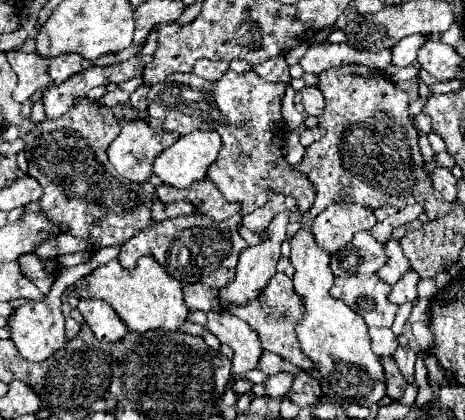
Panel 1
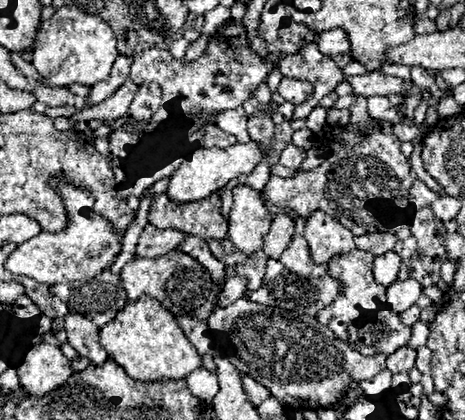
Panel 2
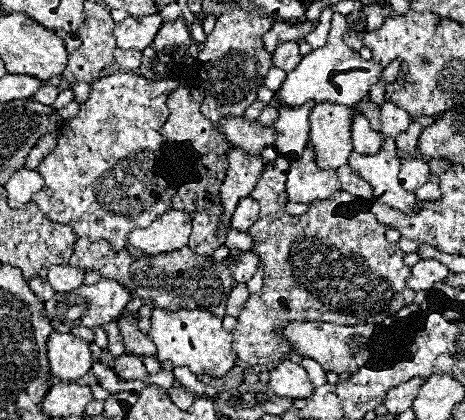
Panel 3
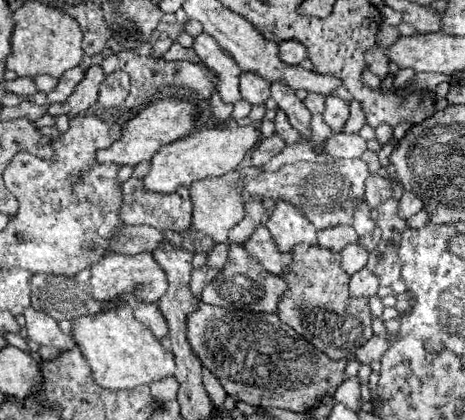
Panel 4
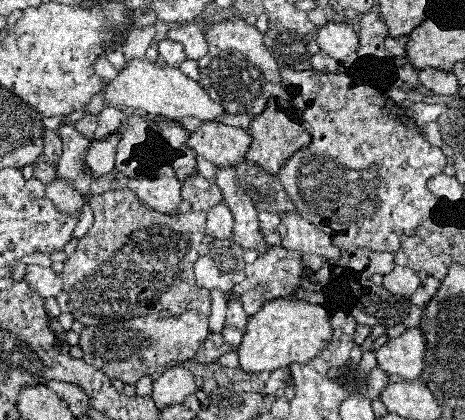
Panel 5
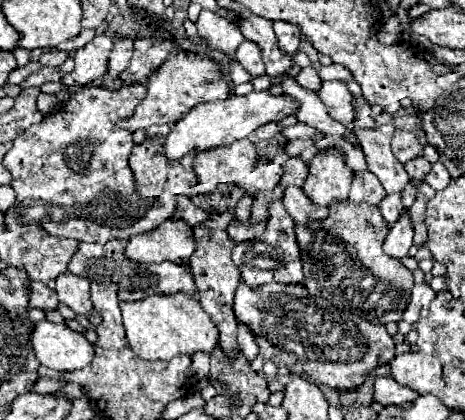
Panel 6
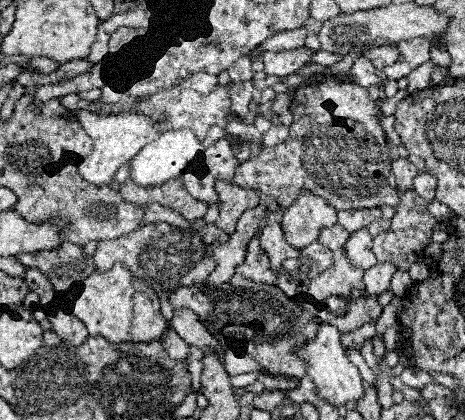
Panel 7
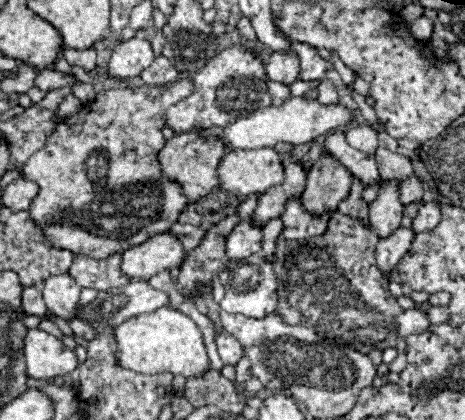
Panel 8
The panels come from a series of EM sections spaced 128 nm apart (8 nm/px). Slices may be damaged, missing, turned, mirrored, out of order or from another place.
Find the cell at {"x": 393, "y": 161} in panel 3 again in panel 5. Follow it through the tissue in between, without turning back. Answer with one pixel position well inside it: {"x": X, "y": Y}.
{"x": 99, "y": 158}

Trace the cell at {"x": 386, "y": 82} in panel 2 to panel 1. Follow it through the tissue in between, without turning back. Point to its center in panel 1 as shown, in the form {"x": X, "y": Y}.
{"x": 444, "y": 61}

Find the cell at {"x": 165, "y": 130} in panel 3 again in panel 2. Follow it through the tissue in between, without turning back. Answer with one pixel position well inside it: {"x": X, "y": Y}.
{"x": 204, "y": 221}

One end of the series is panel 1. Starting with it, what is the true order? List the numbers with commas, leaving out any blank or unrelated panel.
1, 7, 2, 4, 6, 8, 5, 3

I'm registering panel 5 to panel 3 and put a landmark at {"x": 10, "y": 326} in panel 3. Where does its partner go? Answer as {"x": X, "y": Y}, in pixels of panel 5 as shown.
{"x": 454, "y": 326}

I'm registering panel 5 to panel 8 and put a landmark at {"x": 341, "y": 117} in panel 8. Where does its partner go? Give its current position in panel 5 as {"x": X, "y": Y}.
{"x": 135, "y": 93}

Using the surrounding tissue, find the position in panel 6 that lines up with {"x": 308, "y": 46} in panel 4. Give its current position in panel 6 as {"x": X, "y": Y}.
{"x": 310, "y": 21}

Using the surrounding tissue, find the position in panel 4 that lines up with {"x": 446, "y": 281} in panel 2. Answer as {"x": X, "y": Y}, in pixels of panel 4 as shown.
{"x": 407, "y": 284}

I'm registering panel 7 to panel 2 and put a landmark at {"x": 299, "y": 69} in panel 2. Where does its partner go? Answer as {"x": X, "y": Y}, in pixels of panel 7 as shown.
{"x": 279, "y": 41}

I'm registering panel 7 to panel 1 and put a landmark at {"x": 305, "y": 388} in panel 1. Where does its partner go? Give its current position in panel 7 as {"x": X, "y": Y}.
{"x": 275, "y": 392}

